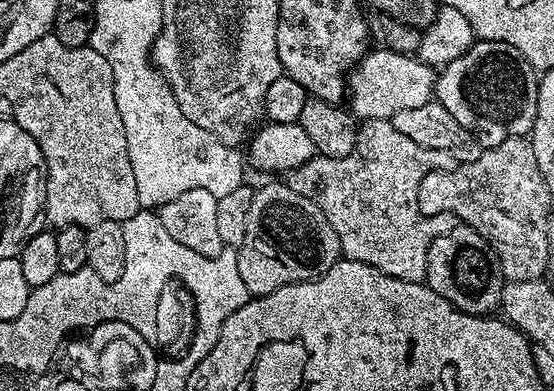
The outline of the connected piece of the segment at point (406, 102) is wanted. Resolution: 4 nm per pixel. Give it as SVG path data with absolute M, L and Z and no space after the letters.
M386 47L372 48L359 63L353 77L355 99L352 112L359 119L389 119L397 115L397 111L425 107L425 103L432 101L437 93L435 73L436 70L419 60L418 56L395 53Z

